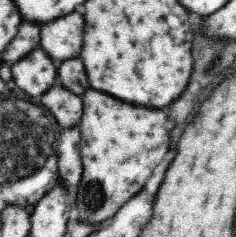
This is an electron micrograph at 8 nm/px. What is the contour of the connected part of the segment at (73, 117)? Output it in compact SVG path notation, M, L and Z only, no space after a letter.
M58 83L49 90L40 98L40 102L54 115L58 125L62 130L78 127L82 116L82 98L74 96Z

